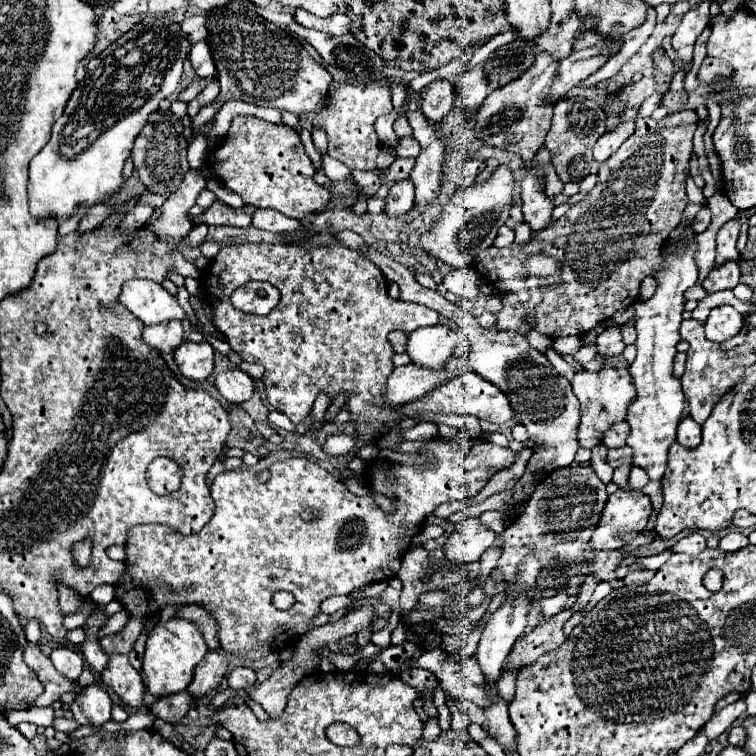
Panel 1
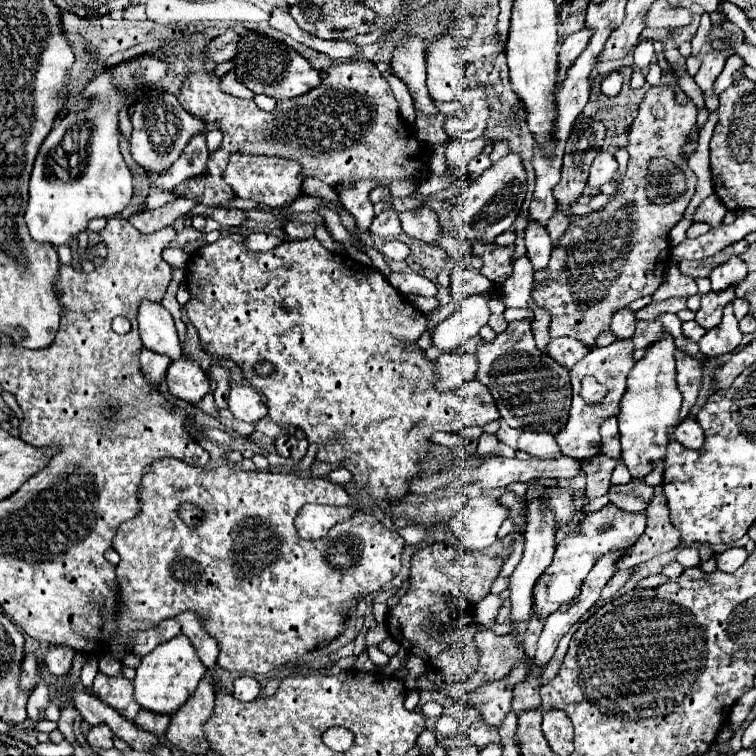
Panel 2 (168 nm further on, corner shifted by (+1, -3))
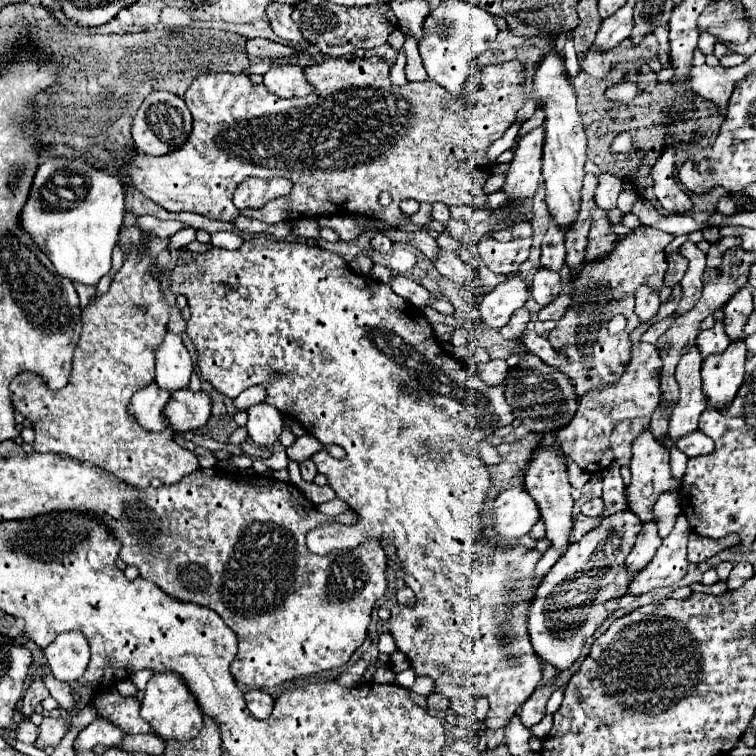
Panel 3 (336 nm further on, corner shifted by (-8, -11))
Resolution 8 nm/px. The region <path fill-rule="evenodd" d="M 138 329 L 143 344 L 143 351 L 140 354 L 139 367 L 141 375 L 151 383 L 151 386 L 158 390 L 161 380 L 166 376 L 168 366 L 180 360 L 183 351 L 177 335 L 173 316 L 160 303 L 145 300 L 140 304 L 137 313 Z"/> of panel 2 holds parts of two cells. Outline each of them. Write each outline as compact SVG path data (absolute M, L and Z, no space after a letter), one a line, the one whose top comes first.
M145 300L137 313L138 329L144 348L166 356L173 363L180 360L183 351L173 316L160 303Z
M143 347L139 359L141 375L154 389L158 390L161 380L166 376L168 366L170 366L170 360L166 359L166 356L157 355L156 352Z

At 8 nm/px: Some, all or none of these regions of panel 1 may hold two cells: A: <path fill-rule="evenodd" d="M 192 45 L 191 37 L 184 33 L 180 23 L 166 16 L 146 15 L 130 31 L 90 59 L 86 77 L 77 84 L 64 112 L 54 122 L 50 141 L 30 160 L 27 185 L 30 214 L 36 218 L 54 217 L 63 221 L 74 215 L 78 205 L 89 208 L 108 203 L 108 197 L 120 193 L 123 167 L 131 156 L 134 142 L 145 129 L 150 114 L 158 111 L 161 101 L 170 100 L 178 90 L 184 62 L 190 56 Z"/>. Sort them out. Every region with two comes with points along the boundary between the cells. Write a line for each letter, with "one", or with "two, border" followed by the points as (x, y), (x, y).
A: one

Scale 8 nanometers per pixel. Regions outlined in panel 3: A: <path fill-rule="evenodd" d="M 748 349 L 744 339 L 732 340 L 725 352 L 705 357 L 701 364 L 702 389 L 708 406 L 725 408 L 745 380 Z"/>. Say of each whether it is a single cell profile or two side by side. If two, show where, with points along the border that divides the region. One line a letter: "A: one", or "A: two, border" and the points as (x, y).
A: one

